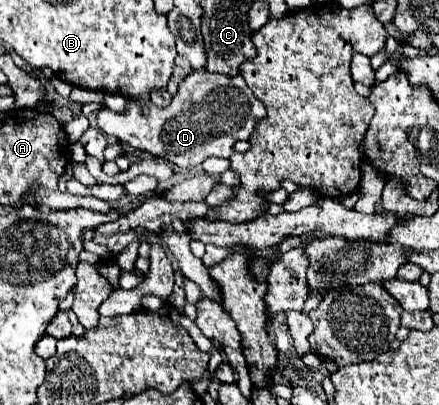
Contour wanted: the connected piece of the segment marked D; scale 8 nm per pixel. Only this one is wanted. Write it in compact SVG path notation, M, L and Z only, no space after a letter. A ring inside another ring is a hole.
M201 69L189 73L179 83L177 93L167 107L149 103L147 111L141 111L141 103L129 99L125 113L115 113L107 107L101 109L97 125L105 135L115 137L119 143L167 159L181 169L191 169L201 165L207 157L229 159L235 151L233 145L237 141L247 141L257 123L265 117L265 105L253 95L241 75L213 75Z

